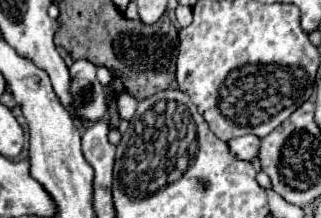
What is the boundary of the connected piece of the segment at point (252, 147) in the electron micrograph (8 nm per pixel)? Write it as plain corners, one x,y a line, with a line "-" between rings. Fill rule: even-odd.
244,135
244,137
238,137
238,139
228,141
228,149
230,149
238,159
252,161
252,159
258,155
258,143
260,143
258,137
254,137
254,135

